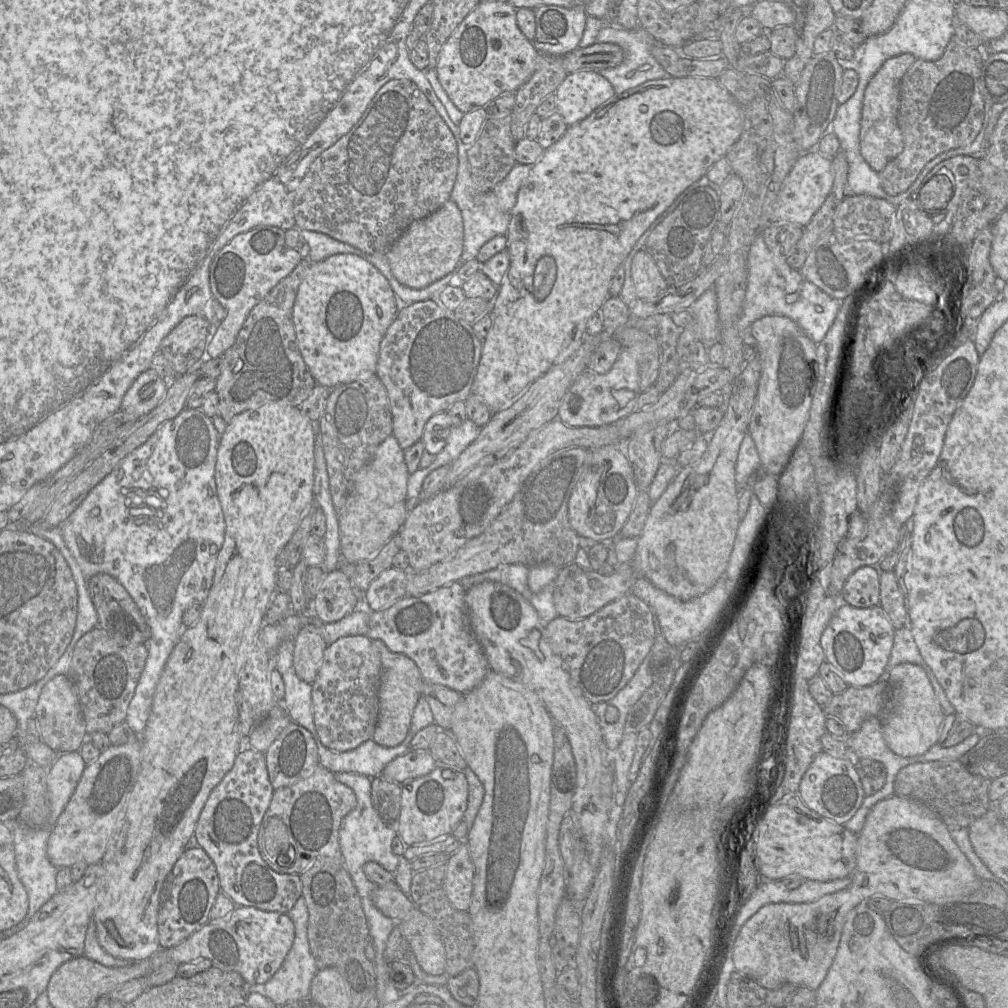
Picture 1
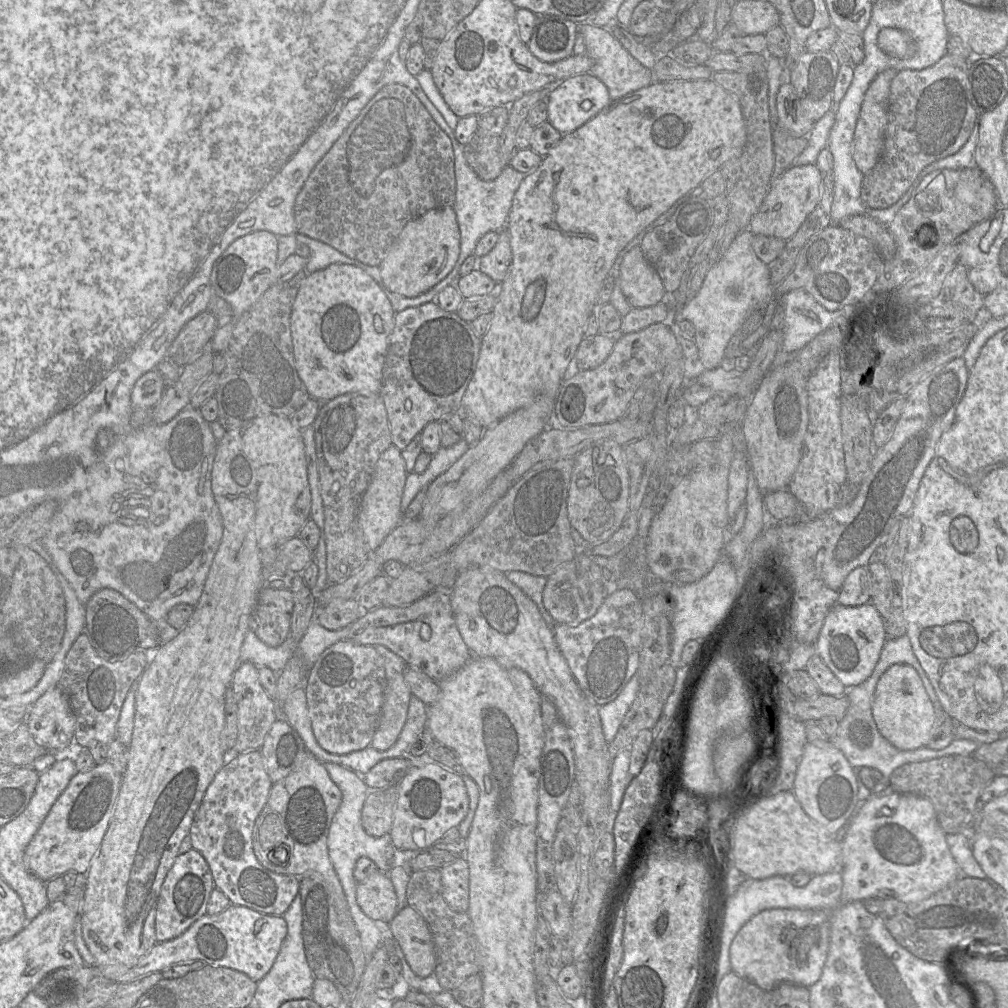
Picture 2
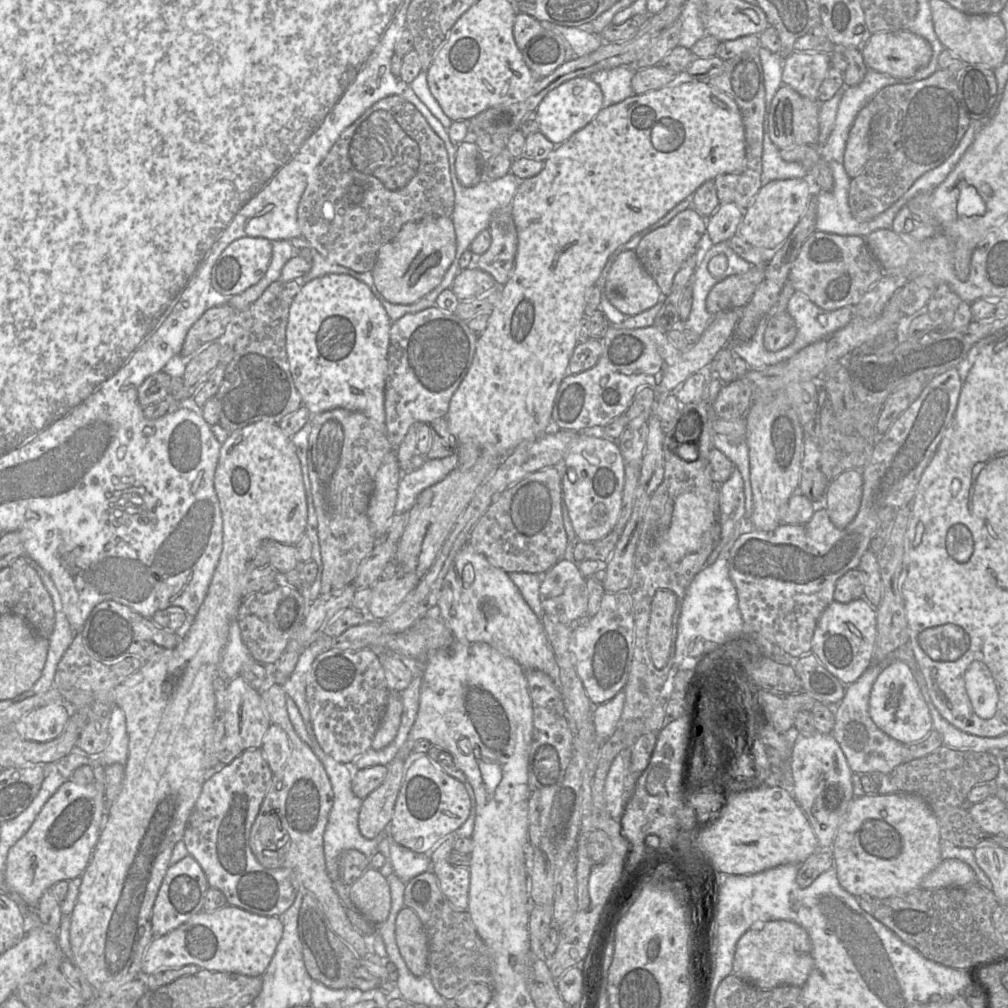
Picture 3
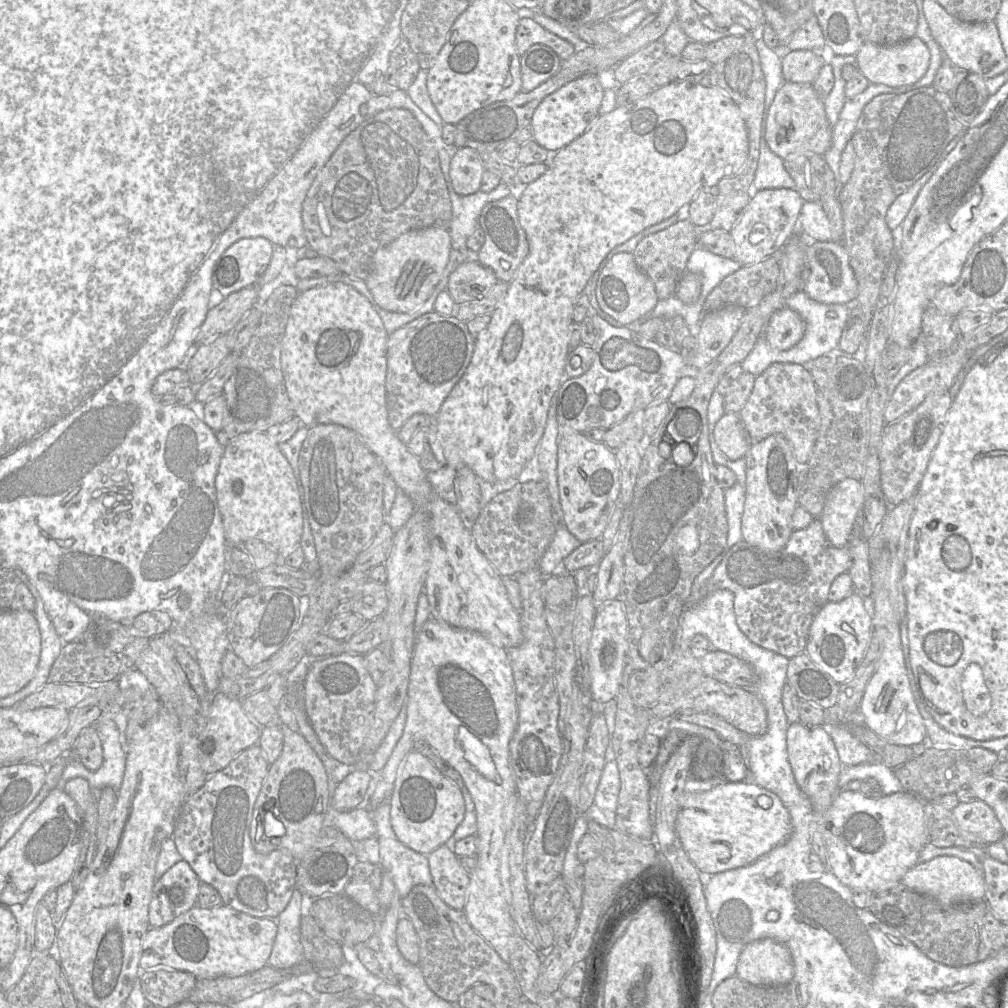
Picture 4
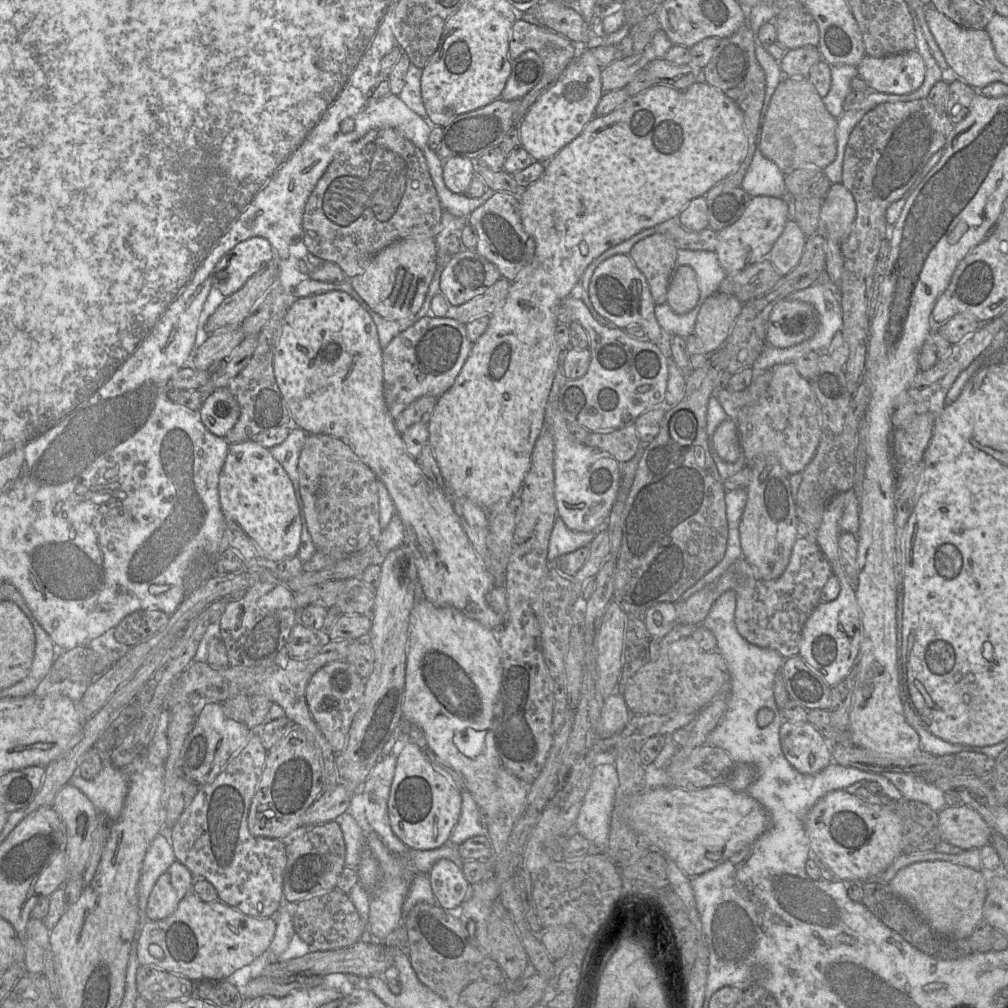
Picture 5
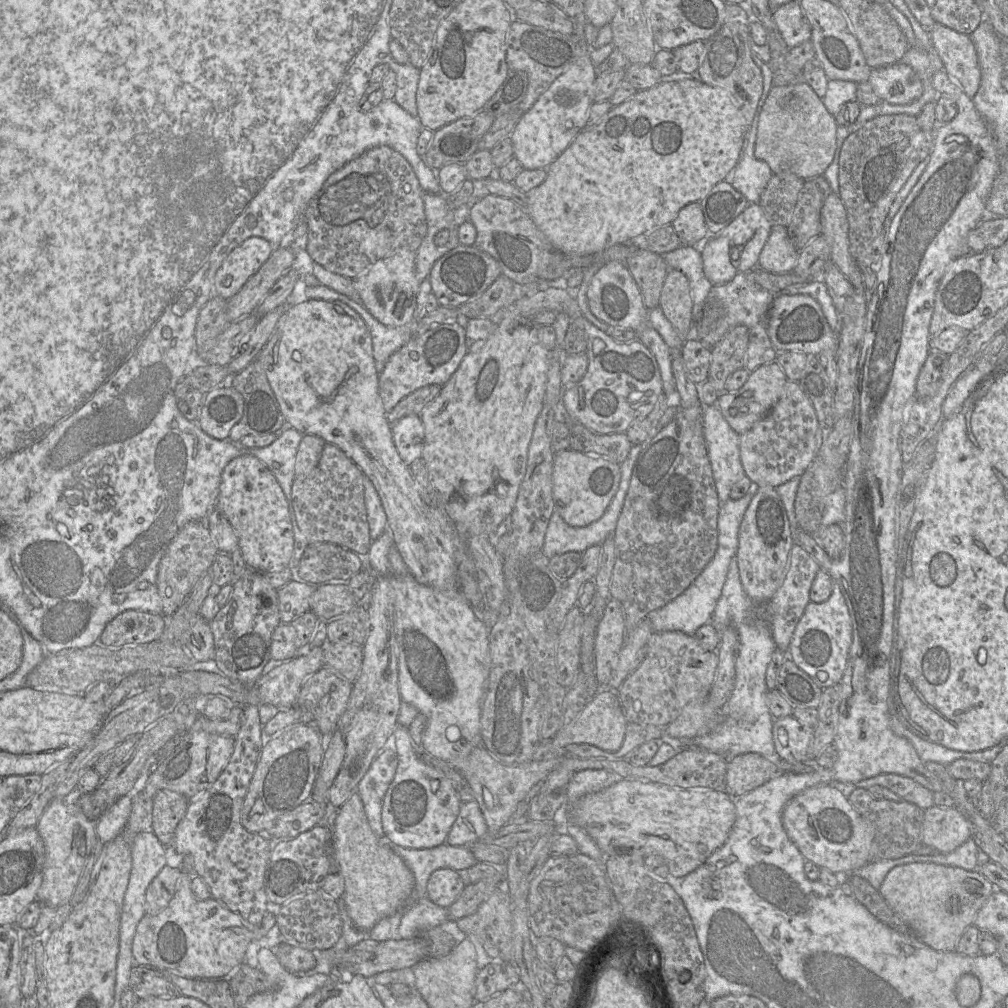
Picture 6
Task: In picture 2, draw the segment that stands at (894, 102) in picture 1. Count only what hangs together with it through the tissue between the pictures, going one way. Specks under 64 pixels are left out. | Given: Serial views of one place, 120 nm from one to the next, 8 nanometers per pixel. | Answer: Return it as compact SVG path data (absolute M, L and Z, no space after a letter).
M889 68L880 72L869 85L861 107L853 140L853 159L861 173L869 173L877 164L883 148L885 131L888 124L888 102L890 85L898 74L895 69Z

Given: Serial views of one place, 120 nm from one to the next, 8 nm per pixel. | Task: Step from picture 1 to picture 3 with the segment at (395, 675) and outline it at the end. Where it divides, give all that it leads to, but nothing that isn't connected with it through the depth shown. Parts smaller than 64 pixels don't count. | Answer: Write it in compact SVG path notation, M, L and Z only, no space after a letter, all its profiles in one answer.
M390 691L386 709L372 741L372 749L381 750L395 739L401 724L402 712L403 702L401 693Z

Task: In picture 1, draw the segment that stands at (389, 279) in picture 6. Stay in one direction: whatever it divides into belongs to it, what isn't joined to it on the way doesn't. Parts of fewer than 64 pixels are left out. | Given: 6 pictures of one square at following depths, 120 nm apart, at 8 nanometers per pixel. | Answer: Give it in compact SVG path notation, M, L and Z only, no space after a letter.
M452 200L425 218L412 222L386 253L391 272L398 282L415 289L427 287L449 274L462 255L464 224L460 209Z

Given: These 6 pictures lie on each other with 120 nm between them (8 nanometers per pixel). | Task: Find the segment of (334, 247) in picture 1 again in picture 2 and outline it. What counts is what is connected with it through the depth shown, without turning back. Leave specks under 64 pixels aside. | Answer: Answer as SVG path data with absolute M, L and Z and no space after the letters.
M296 233L295 236L298 243L306 244L310 249L310 256L305 265L305 271L308 274L324 269L334 263L351 264L361 268L361 262L349 258L324 242L310 238L301 233Z

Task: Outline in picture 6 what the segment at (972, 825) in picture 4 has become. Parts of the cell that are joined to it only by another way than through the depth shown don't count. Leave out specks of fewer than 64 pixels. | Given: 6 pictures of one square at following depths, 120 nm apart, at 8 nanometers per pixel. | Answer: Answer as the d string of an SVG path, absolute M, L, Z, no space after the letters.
M935 804L924 810L921 840L924 845L940 853L949 853L971 838L971 828L966 817L954 806Z

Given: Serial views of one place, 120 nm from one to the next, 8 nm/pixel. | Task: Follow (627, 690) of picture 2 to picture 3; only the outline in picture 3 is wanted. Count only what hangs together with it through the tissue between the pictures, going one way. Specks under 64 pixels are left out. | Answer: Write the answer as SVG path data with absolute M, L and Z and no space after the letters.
M621 690L609 701L594 706L592 722L596 735L601 741L606 741L616 730L621 721L624 702L625 693Z

